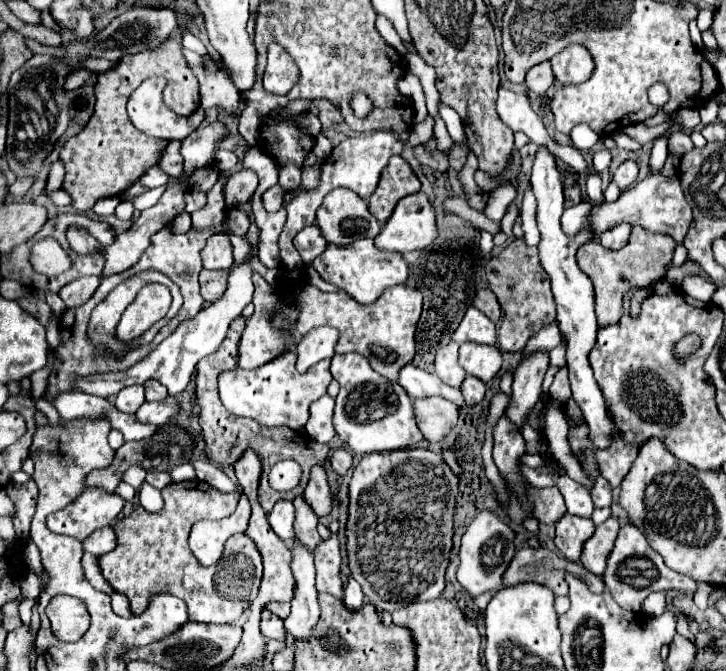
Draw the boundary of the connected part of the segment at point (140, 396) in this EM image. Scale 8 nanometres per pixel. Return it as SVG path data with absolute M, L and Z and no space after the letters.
M127 386L115 396L117 410L127 412L127 414L135 414L143 402L145 402L145 388L143 386Z

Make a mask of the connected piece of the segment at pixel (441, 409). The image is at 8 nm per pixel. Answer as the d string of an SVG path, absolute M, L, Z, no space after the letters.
M441 396L415 400L413 408L415 408L417 426L427 442L443 440L457 424L457 416L459 416L457 406Z

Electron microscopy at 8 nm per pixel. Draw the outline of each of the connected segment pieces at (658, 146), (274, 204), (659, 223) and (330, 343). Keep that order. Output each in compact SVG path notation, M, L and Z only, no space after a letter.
M661 136L653 142L653 152L651 152L651 160L649 160L649 168L655 170L655 168L661 168L665 164L665 158L667 158L667 142L669 138L667 136Z
M279 184L273 186L273 188L269 188L269 190L263 194L263 204L265 204L265 208L267 208L269 212L279 210L279 208L281 208L281 202L283 202L283 194L285 194L285 190L283 190Z
M649 174L645 180L637 182L631 190L623 192L619 200L615 202L603 202L591 212L589 226L593 228L595 236L605 232L607 228L613 228L615 224L631 224L631 226L641 226L649 232L659 232L671 236L677 244L683 244L685 234L691 224L691 206L685 200L683 188L679 184L677 176L657 176Z
M317 326L309 330L297 344L297 370L307 370L309 366L335 356L335 346L339 342L339 330L331 326Z

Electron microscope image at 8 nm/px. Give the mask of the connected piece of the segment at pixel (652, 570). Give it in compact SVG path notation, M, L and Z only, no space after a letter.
M625 522L619 530L619 536L617 536L617 542L615 542L615 548L609 556L609 562L607 562L607 570L603 574L603 580L605 580L605 586L607 590L613 594L615 602L621 606L621 608L627 608L631 612L639 612L641 608L641 602L653 594L653 592L669 592L669 590L675 590L679 594L695 594L697 590L697 582L683 576L683 574L677 574L673 572L665 562L663 558L653 550L649 548L643 532L639 532L633 524Z

